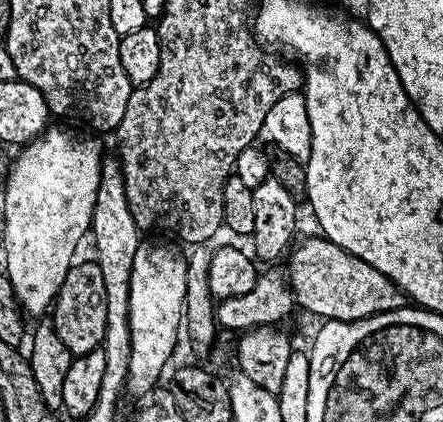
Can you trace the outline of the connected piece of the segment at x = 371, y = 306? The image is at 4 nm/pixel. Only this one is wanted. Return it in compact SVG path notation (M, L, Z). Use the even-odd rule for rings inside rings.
M324 236L306 238L289 251L288 281L295 303L318 320L355 322L384 312L401 310L408 299L384 272L376 272L372 264L364 264L360 256L352 256L344 248L332 244ZM299 245L299 246L298 246ZM298 246L298 247L297 247Z

